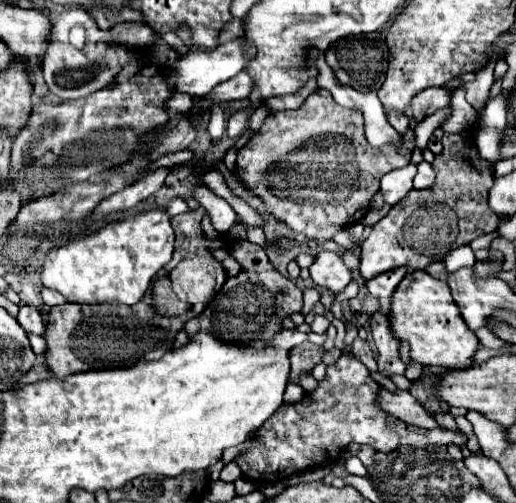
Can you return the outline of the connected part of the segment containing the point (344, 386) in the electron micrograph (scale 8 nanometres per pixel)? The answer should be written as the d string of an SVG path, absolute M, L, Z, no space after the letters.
M342 355L334 365L326 369L326 377L320 381L320 387L312 393L306 393L298 403L294 405L282 405L256 433L256 439L260 441L258 447L248 449L244 455L238 455L234 461L242 469L242 477L250 481L258 481L258 475L274 475L276 479L290 477L294 473L302 473L306 469L314 467L328 467L338 459L338 451L344 449L350 443L358 445L370 445L380 453L388 453L396 449L398 445L412 445L412 447L426 447L426 445L462 445L466 443L466 435L452 433L448 429L418 429L414 425L406 425L404 421L398 421L390 413L384 413L378 405L378 391L380 385L370 377L368 369L354 357L354 355Z

